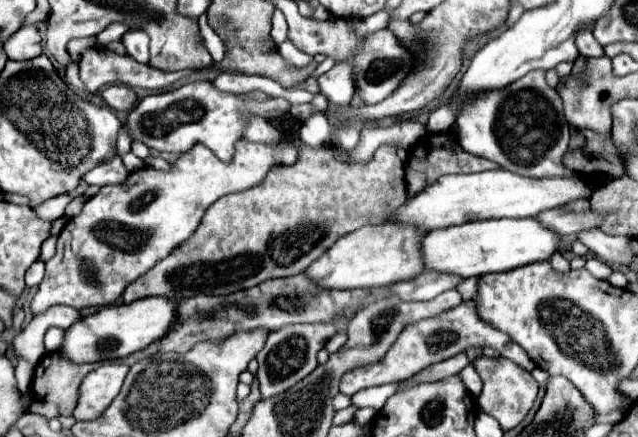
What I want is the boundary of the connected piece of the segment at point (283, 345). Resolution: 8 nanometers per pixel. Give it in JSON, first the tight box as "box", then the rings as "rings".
{"box":[257,324,339,398],"rings":[[[291,324],[281,330],[269,332],[263,350],[257,354],[259,362],[257,378],[259,378],[261,398],[271,398],[275,394],[281,394],[299,380],[303,380],[305,376],[309,376],[317,366],[317,352],[325,348],[327,340],[337,332],[339,328],[335,324]]]}

